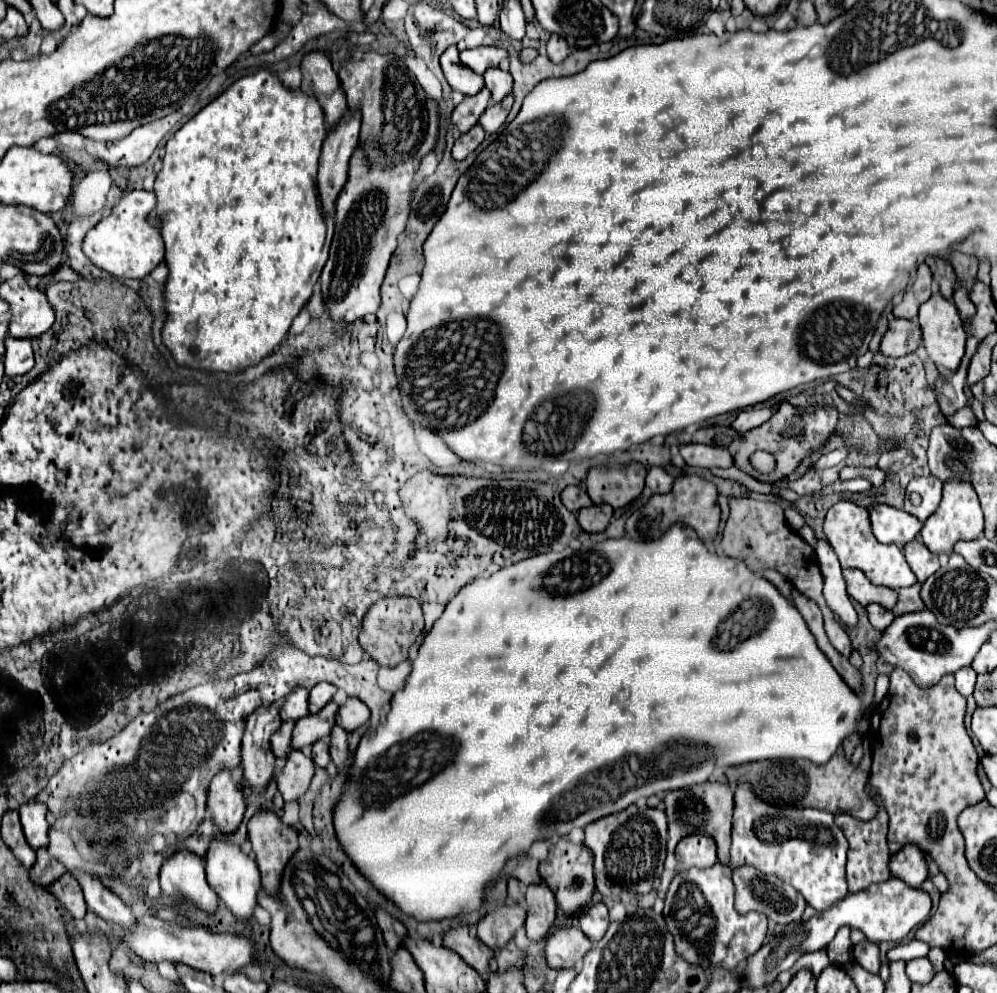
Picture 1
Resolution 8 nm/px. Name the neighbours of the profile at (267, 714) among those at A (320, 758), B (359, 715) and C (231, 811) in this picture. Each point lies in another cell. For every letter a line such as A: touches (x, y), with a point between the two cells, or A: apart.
A: apart
B: apart
C: touches (243, 787)

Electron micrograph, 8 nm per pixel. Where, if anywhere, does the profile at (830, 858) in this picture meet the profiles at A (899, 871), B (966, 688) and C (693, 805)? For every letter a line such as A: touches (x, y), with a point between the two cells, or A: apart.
A: apart
B: apart
C: touches (731, 825)

